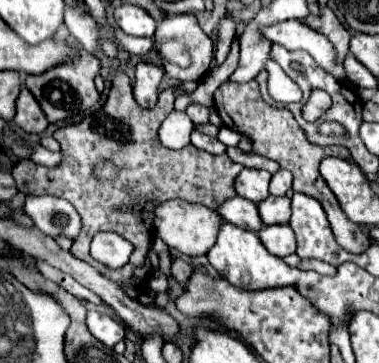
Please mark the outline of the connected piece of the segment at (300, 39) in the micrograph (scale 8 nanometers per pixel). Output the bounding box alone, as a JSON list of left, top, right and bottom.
[262,19,346,81]

